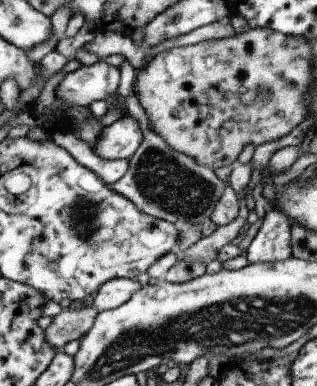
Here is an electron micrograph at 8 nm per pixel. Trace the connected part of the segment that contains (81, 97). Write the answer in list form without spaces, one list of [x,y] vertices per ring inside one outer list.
[[[100,59],[92,66],[80,66],[74,72],[69,72],[67,77],[59,83],[55,93],[61,101],[65,101],[71,107],[75,107],[75,105],[88,107],[93,101],[99,101],[99,99],[109,102],[113,95],[117,93],[119,85],[121,85],[121,71],[119,68],[111,65],[107,60]]]

